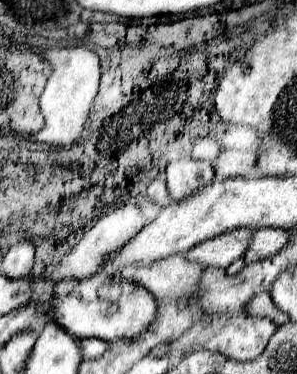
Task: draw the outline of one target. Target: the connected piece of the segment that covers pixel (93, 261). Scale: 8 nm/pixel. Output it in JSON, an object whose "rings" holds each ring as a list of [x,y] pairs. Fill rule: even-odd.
{"rings":[[[123,205],[111,213],[107,213],[105,217],[101,217],[85,235],[83,239],[63,257],[61,267],[59,267],[59,279],[85,279],[91,277],[93,273],[99,271],[101,261],[111,255],[113,251],[117,251],[119,247],[123,247],[129,239],[133,239],[133,235],[137,235],[141,231],[141,227],[147,225],[145,219],[145,211],[139,205]]]}

